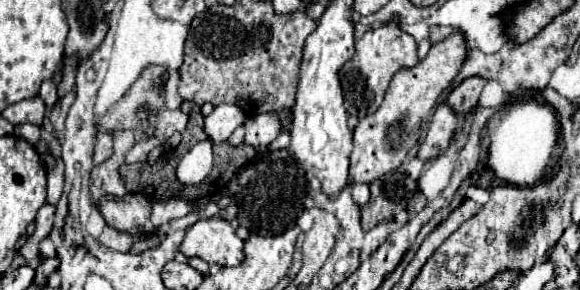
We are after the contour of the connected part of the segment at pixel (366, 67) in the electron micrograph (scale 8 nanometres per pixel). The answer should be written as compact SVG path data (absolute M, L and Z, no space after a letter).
M397 23L381 25L379 29L367 31L355 43L355 57L341 69L341 85L345 95L345 109L349 115L363 119L375 113L383 101L383 95L399 69L411 69L417 65L417 43L411 35L403 33Z

